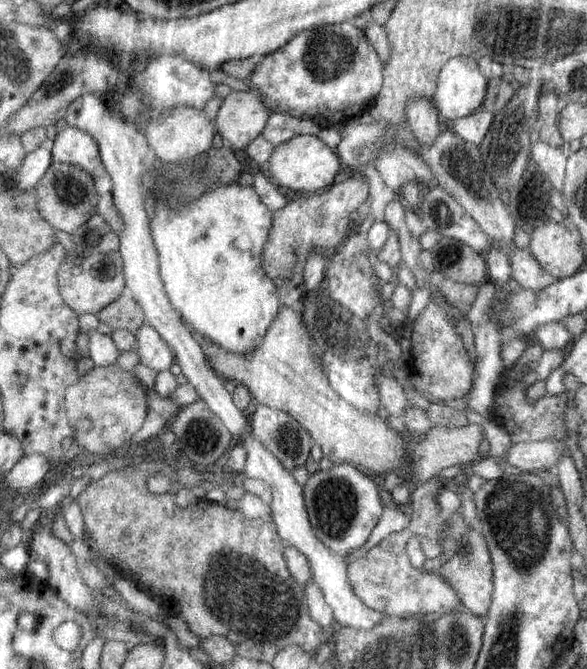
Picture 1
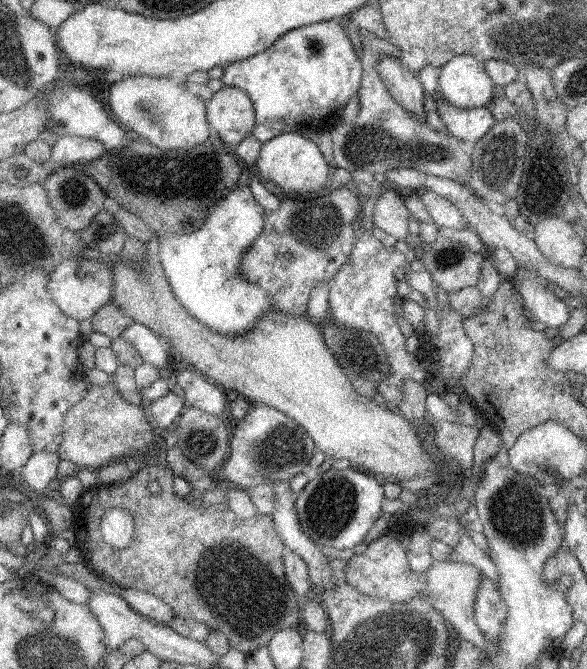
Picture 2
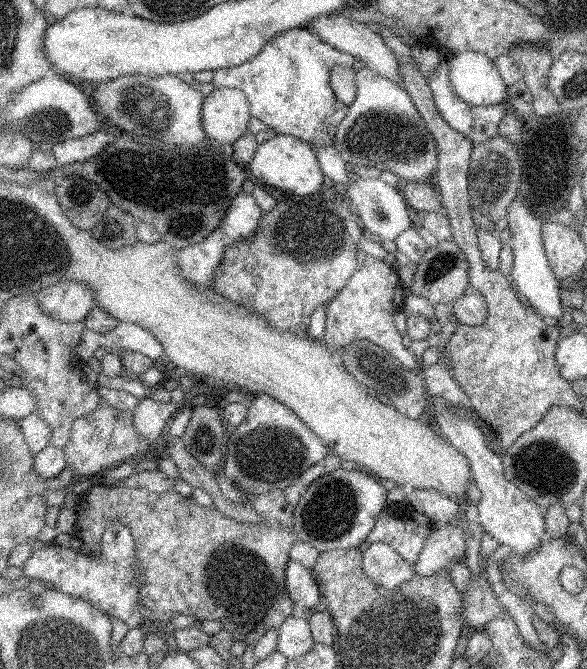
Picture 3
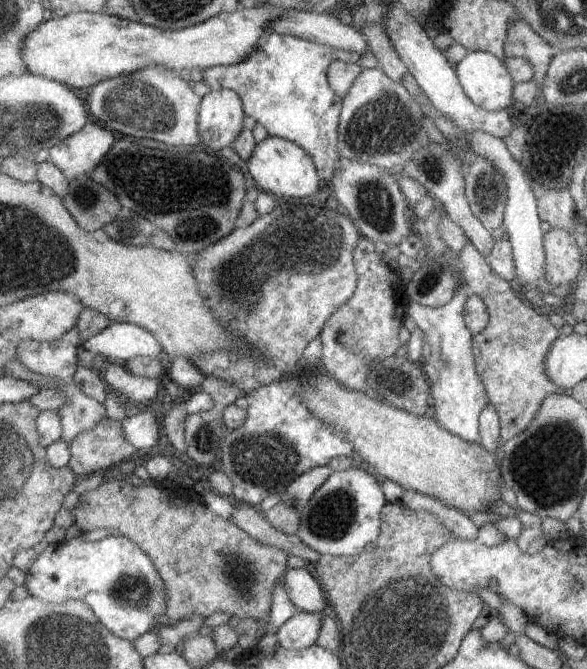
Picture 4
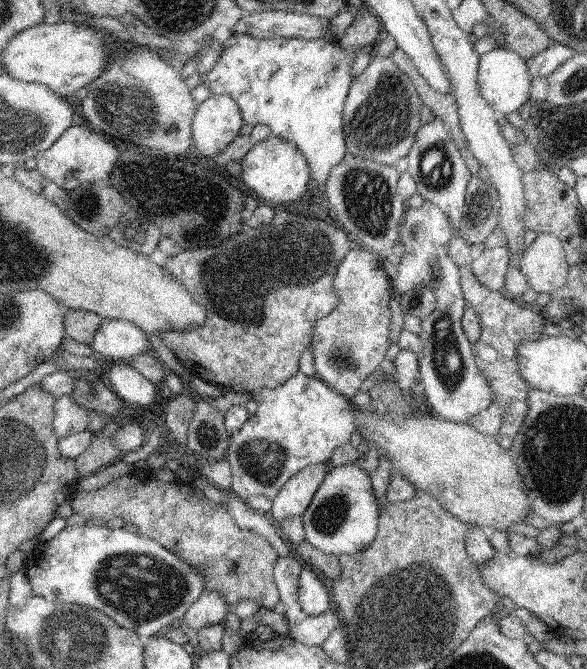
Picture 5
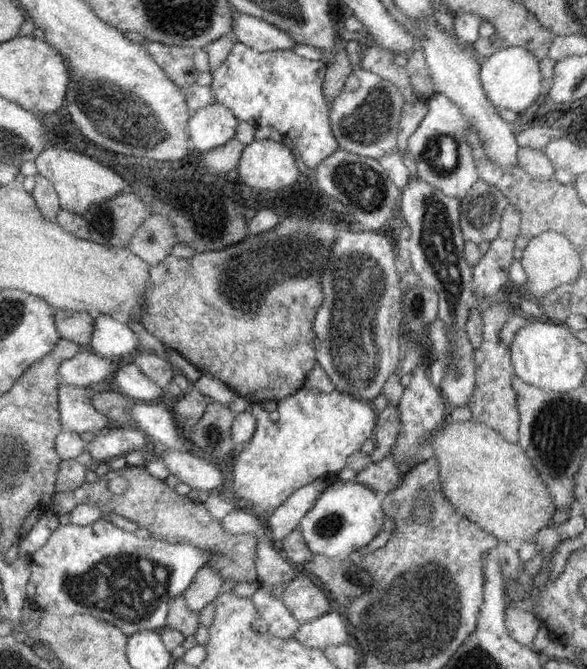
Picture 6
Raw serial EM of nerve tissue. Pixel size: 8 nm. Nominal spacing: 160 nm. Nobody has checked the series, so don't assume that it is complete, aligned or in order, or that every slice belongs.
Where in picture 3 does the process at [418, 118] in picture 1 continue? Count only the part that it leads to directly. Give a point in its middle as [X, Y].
[356, 39]

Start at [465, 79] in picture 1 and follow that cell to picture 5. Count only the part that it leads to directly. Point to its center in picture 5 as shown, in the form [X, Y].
[505, 82]

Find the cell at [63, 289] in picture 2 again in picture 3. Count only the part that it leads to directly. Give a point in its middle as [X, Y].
[69, 301]

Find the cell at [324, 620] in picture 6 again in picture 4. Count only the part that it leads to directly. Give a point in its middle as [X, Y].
[300, 632]

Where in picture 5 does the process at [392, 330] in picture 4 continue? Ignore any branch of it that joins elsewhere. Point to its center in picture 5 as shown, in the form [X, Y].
[348, 345]

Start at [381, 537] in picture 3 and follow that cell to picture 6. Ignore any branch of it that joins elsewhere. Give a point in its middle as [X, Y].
[430, 583]

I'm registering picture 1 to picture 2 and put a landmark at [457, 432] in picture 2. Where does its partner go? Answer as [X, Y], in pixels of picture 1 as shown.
[456, 438]

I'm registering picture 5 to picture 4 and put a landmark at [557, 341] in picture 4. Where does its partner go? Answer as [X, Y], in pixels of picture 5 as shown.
[552, 341]

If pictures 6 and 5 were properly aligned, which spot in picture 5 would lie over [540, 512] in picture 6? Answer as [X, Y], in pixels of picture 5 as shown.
[540, 514]

